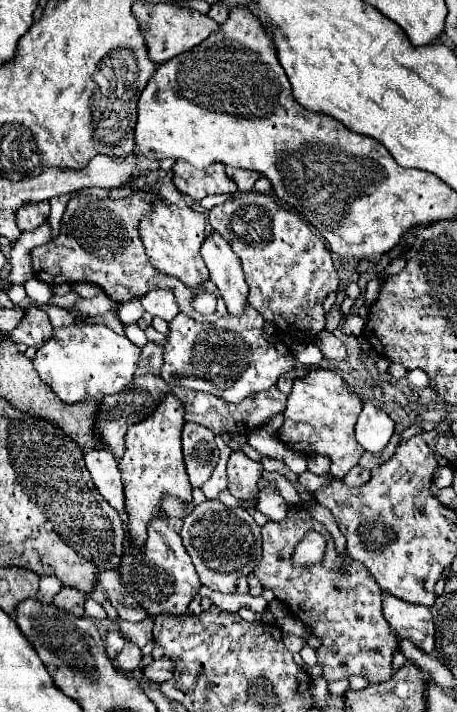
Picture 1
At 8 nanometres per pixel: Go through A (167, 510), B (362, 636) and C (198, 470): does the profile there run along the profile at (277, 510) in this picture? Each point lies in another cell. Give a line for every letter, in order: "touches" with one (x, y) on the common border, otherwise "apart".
A: apart
B: touches (282, 520)
C: apart

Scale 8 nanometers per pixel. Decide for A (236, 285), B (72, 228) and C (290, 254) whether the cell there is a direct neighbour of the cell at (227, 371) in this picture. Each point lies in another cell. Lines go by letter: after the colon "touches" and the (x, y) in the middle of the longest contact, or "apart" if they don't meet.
A: touches (237, 314)
B: touches (201, 320)
C: touches (257, 312)

